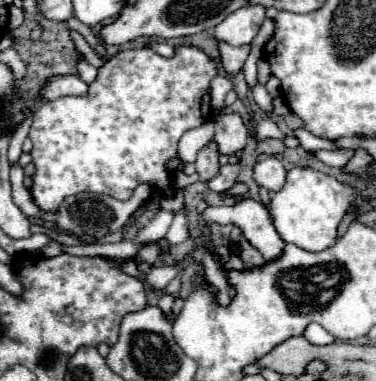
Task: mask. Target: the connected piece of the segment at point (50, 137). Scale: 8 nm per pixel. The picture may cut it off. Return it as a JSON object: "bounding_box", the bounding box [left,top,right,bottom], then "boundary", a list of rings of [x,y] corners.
{"bounding_box":[28,47,216,211],"boundary":[[[144,47],[144,49],[134,49],[134,51],[120,51],[116,57],[108,59],[104,63],[104,67],[98,69],[98,77],[90,85],[86,97],[60,97],[60,99],[42,103],[34,111],[34,115],[32,115],[32,125],[30,125],[30,133],[28,133],[28,137],[34,143],[34,149],[32,149],[30,155],[32,155],[34,165],[36,165],[34,187],[32,187],[32,197],[34,197],[36,205],[40,209],[44,209],[44,211],[56,211],[56,207],[64,201],[64,197],[76,195],[80,191],[96,191],[96,193],[112,195],[114,199],[124,199],[126,201],[126,199],[130,199],[130,195],[136,189],[136,185],[142,183],[142,181],[152,183],[154,187],[158,187],[160,191],[164,191],[164,195],[170,195],[172,193],[172,177],[166,173],[164,163],[178,153],[176,145],[178,145],[178,139],[182,137],[182,133],[188,131],[188,129],[192,129],[192,127],[198,127],[204,119],[210,117],[210,81],[212,81],[214,75],[216,75],[216,65],[200,49],[196,49],[196,47],[178,47],[176,55],[172,59],[156,55],[152,49]]]}

